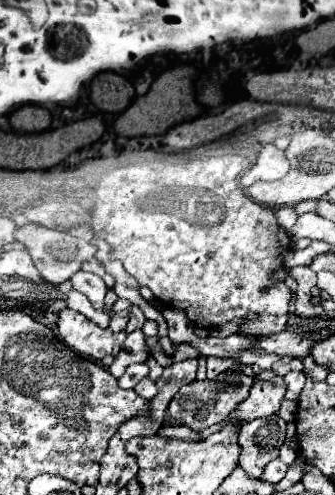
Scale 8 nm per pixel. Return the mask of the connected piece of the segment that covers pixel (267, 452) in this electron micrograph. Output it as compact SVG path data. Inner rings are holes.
M279 415L259 417L243 423L239 431L241 457L239 467L253 479L259 479L263 467L277 459L279 449L285 441L285 419Z

